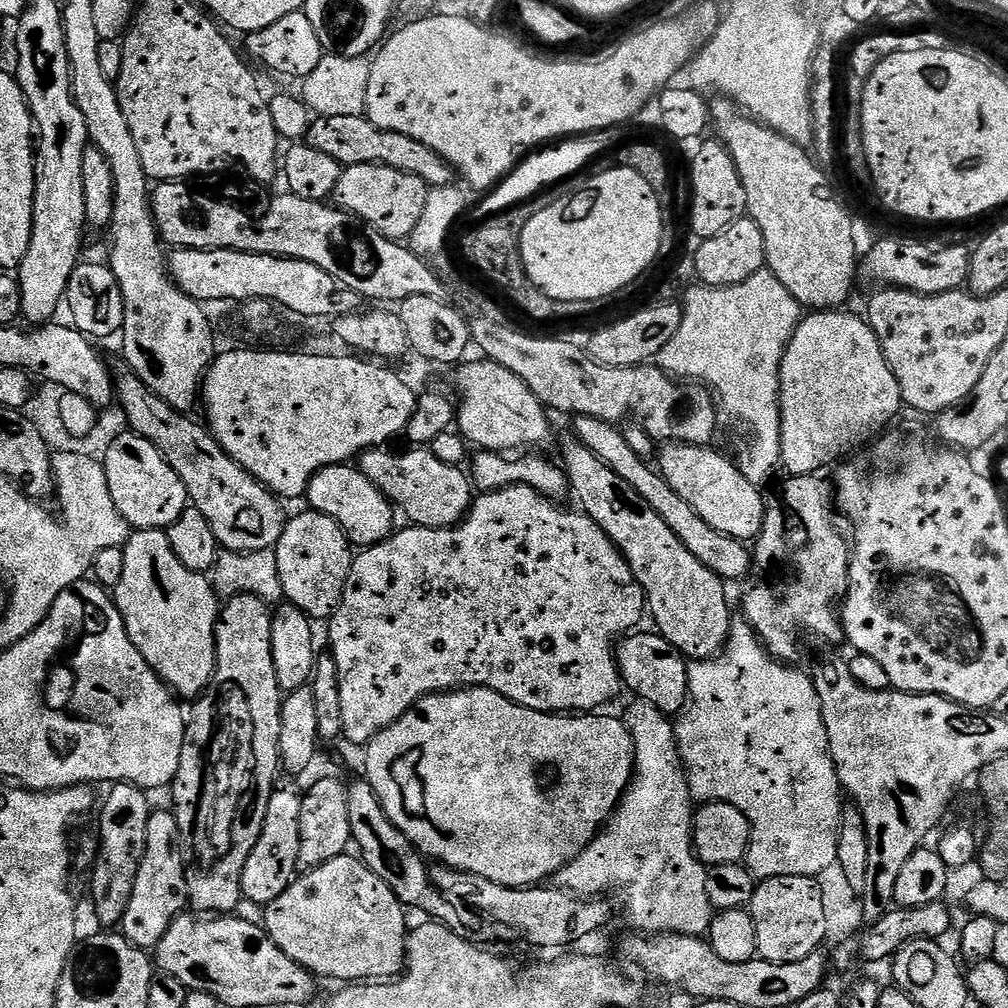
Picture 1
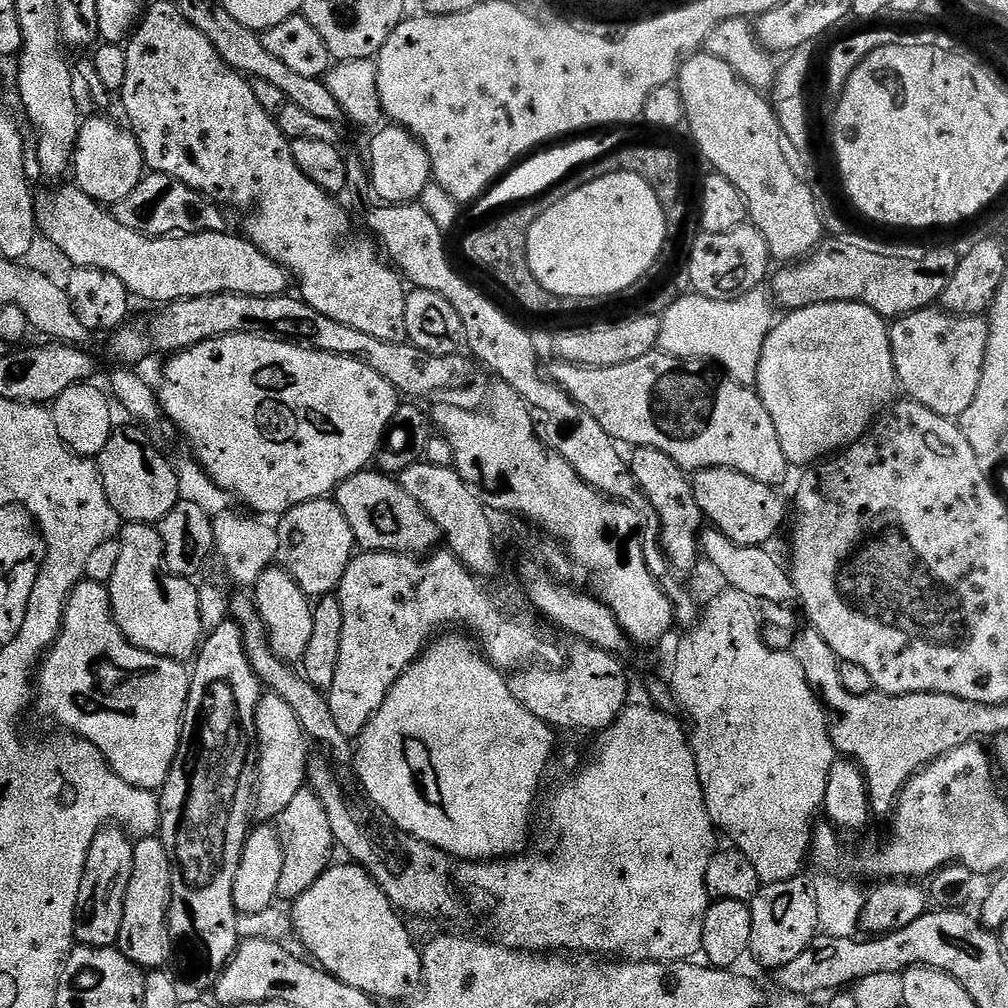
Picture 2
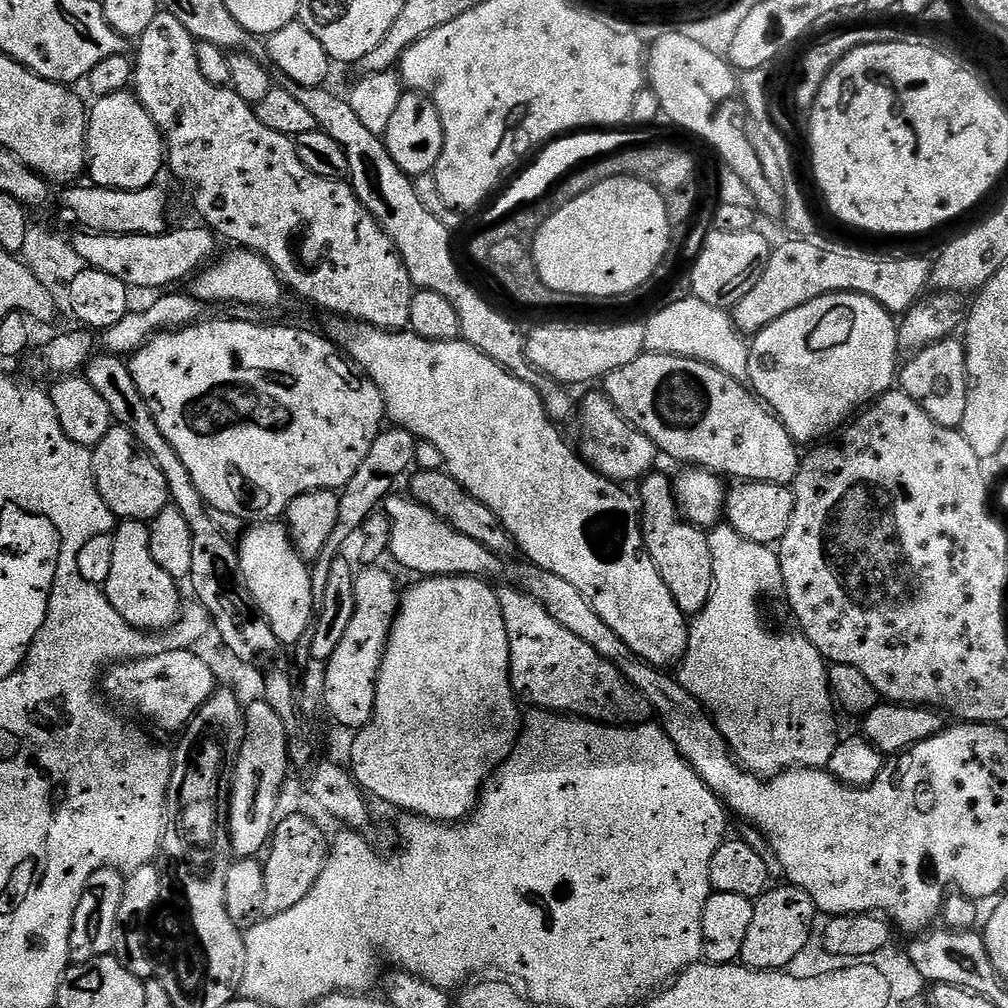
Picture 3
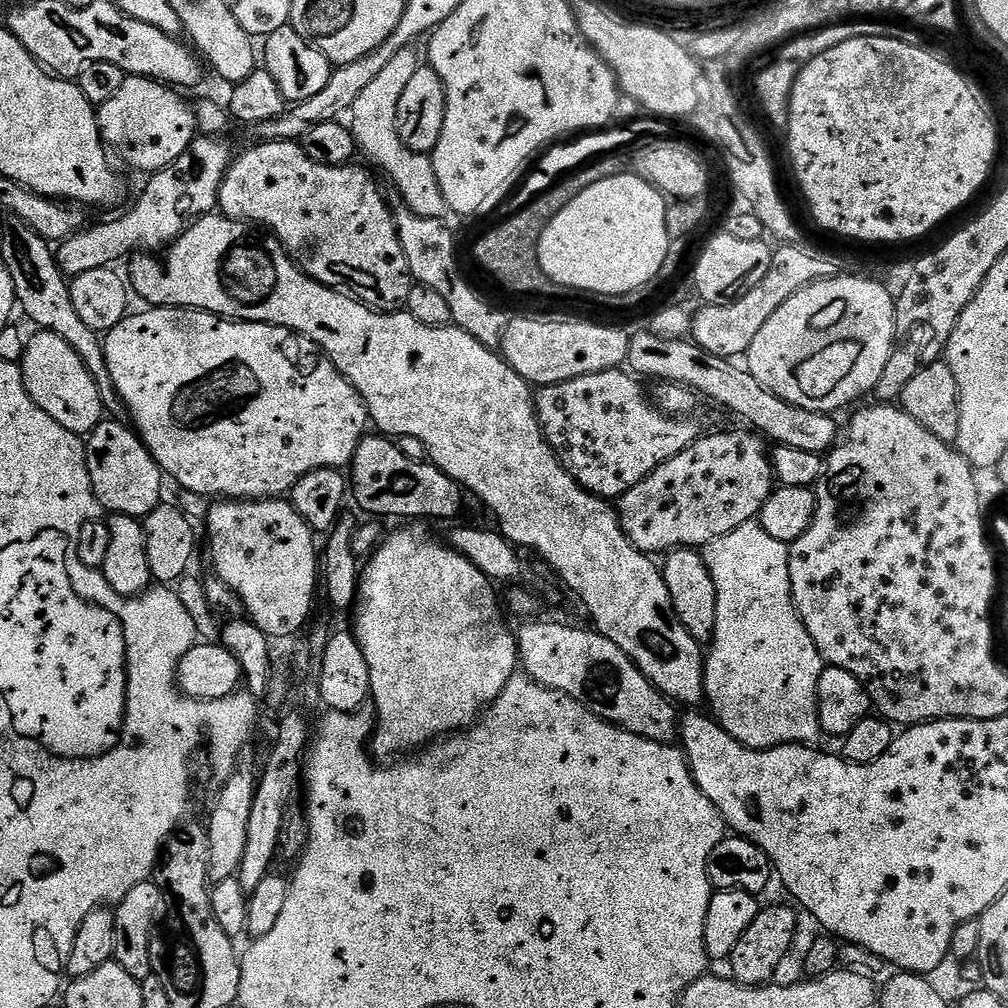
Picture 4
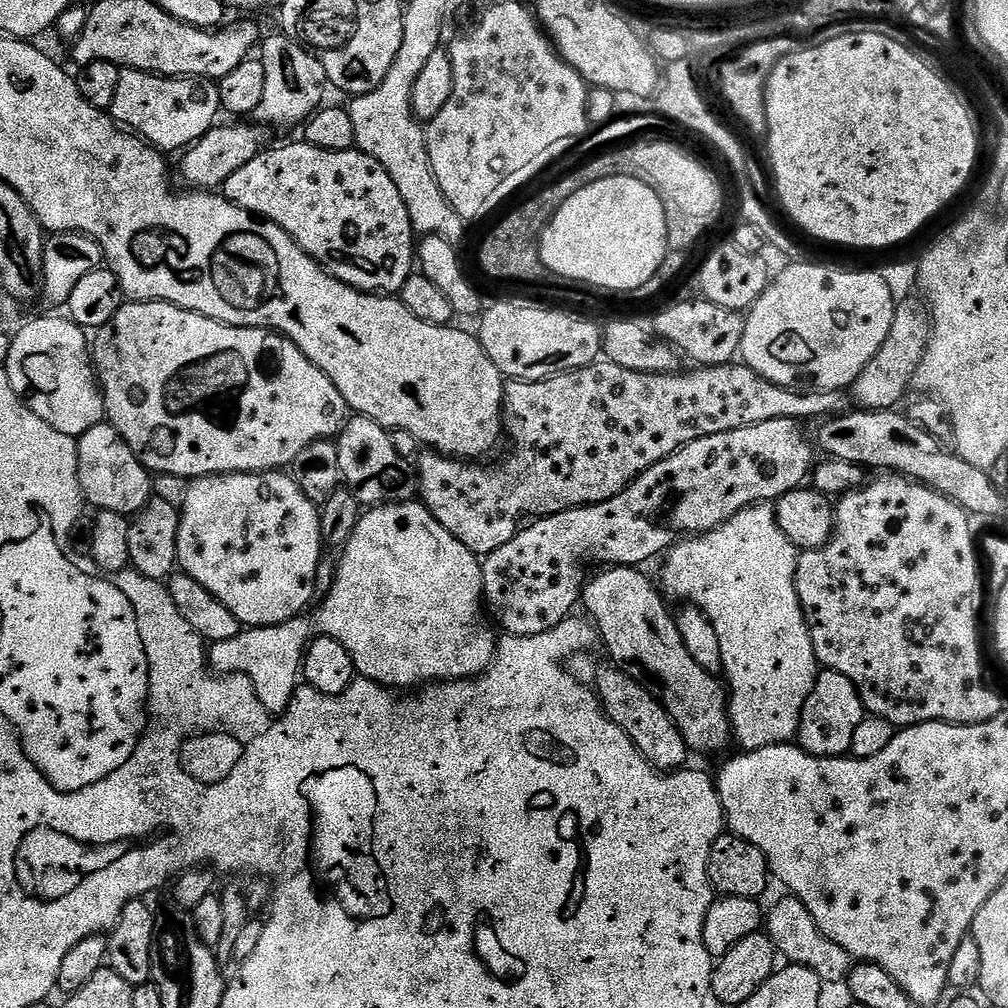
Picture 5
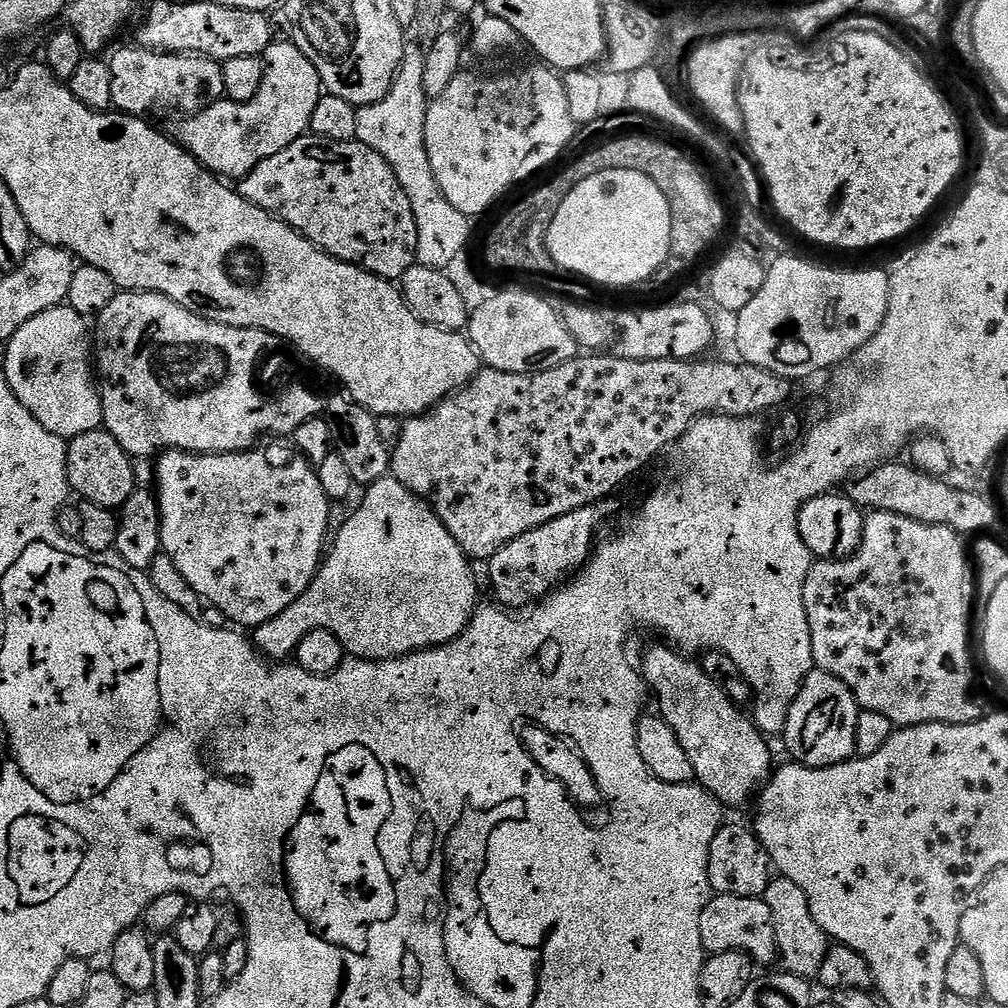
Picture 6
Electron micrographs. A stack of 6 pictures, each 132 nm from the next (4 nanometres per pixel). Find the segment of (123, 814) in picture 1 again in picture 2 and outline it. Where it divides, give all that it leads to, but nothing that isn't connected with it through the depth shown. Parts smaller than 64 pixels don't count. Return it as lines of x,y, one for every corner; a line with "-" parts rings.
119,826
101,828
88,851
82,886
76,903
77,945
85,948
110,948
122,930
122,906
126,902
126,886
134,874
133,837

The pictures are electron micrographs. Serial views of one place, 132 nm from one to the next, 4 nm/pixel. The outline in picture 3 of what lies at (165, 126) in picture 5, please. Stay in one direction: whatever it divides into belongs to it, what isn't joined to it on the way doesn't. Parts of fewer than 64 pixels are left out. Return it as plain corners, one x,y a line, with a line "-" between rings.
131,91
101,96
88,113
87,175
98,188
142,190
153,187
166,168
166,138

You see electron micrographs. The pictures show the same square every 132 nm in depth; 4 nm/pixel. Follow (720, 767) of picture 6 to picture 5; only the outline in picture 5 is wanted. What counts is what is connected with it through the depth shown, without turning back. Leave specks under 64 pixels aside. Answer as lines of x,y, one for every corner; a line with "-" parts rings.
608,566
597,572
600,573
593,580
591,577
584,585
582,604
583,607
588,607
587,615
595,631
604,635
604,644
612,655
611,663
640,681
659,700
693,753
720,752
728,743
731,745
734,733
729,693
713,673
702,670
702,666
698,666
698,662
690,658
690,650
686,650
686,642
682,642
682,634
678,634
676,617
671,611
668,613
668,608
664,605
666,600
661,589
657,585
655,588
636,566

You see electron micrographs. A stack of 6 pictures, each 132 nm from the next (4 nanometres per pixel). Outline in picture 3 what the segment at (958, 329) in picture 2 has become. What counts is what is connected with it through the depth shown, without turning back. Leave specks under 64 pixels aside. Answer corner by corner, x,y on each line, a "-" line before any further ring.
947,338
938,340
925,349
909,355
898,372
899,391
905,392
938,426
959,430
962,418
966,418
966,394
968,393
968,371
966,370
966,350
963,339

